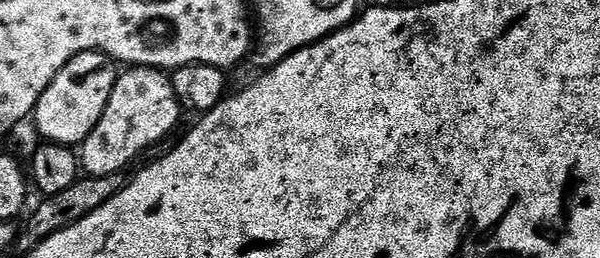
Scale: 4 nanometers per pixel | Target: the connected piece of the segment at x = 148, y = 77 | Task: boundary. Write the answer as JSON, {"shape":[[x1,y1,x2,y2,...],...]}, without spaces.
{"shape":[[139,66,119,73,108,108,104,108,104,116,100,116,96,128,92,128,90,135,80,144,81,169,90,176,108,176,125,171,125,166,137,154,164,141,177,128,178,114,178,97,174,95,170,78,163,71]]}

